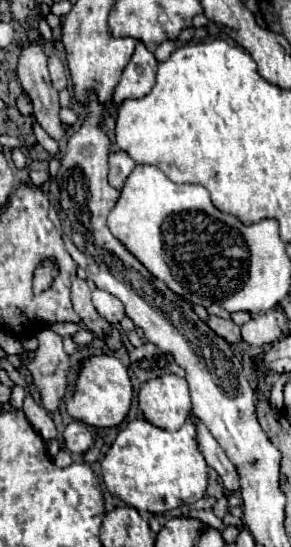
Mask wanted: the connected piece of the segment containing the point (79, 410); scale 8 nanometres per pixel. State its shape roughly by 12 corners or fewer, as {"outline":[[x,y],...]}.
{"outline":[[84,357],[68,415],[116,427],[132,405],[126,367]]}

